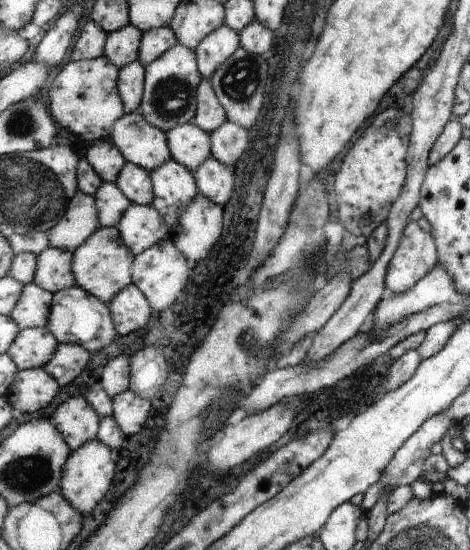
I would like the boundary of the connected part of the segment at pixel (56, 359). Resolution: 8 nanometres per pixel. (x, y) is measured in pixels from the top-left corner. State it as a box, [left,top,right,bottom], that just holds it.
[44,343,89,387]

